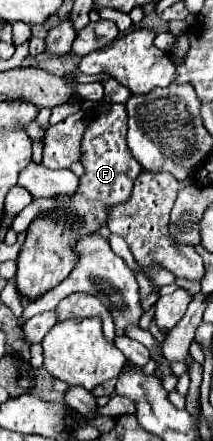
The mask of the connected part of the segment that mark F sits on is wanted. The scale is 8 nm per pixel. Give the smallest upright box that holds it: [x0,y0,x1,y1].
[17,104,143,300]

